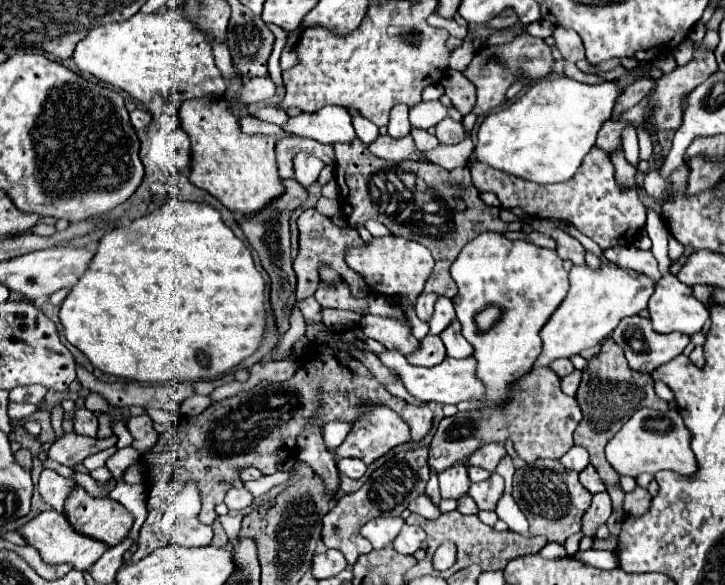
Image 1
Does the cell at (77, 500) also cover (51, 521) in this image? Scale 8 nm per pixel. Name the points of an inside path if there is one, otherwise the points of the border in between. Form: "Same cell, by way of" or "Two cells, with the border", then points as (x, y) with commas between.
Two cells, with the border (64, 513), (67, 515), (67, 520), (69, 520), (70, 525), (78, 533), (85, 534), (85, 536), (96, 538), (100, 541), (106, 542), (110, 547)

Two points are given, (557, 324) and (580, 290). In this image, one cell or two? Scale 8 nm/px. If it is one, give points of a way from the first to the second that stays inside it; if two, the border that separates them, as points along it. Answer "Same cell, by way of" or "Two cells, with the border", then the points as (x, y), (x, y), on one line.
Same cell, by way of (570, 306)

